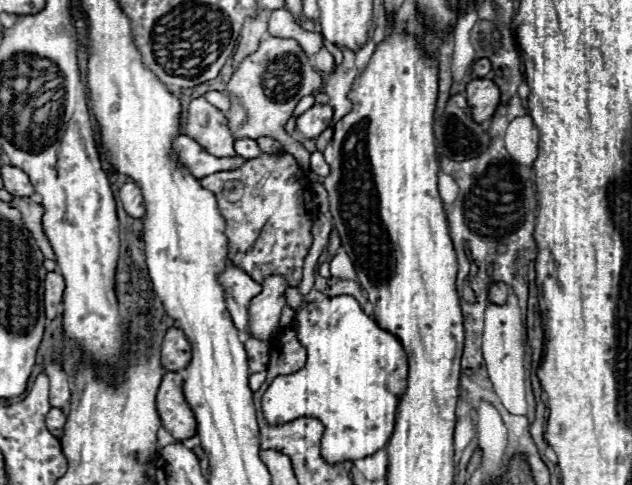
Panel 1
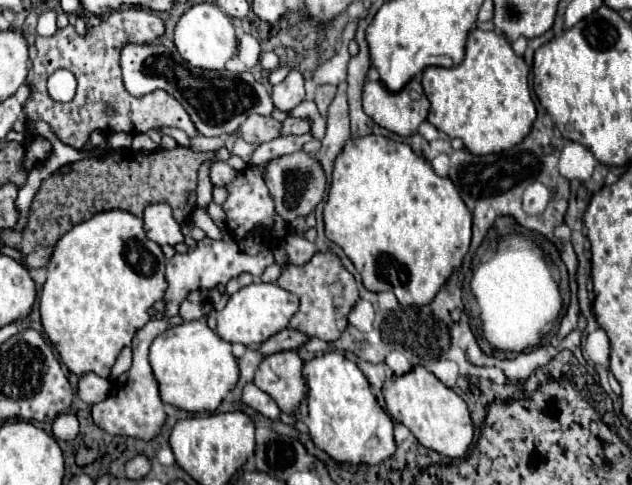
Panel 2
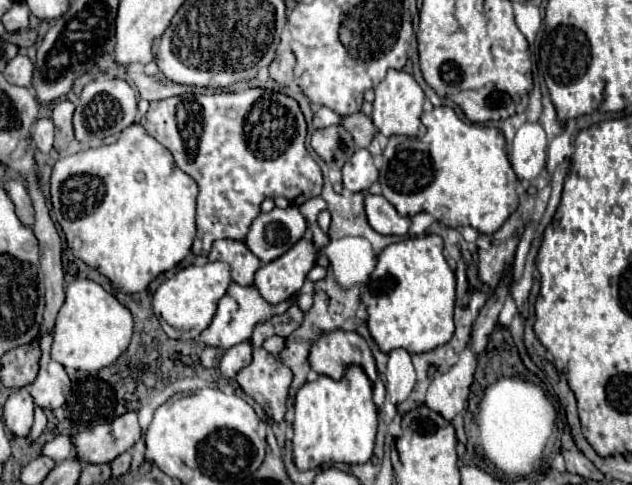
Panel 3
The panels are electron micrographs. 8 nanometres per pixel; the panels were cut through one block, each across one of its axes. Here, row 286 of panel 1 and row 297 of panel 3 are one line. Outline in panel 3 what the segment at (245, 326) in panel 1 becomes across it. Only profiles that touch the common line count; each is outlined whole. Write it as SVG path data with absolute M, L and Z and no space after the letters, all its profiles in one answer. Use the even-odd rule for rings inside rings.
M232 282L230 288L226 290L224 298L218 302L218 310L216 310L216 316L214 316L212 324L200 334L200 346L232 348L232 346L236 346L240 342L246 342L246 340L250 340L256 324L262 324L262 322L270 320L272 316L282 314L290 306L292 306L292 298L288 298L288 300L284 300L280 304L268 304L260 296L260 292L258 292L256 286L242 286L242 284Z

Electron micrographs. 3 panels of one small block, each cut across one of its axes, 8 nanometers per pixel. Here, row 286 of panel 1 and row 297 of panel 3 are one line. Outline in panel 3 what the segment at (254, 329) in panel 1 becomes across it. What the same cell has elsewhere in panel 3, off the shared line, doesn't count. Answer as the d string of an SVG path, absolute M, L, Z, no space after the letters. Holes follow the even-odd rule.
M302 238L286 254L264 264L264 268L256 272L254 284L266 302L270 304L284 302L288 296L302 288L306 274L310 272L314 262L316 248L312 240Z

